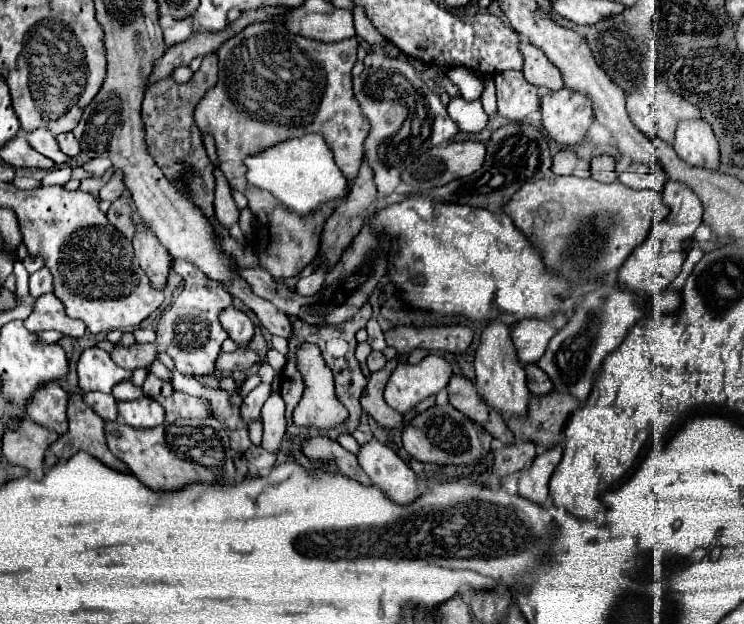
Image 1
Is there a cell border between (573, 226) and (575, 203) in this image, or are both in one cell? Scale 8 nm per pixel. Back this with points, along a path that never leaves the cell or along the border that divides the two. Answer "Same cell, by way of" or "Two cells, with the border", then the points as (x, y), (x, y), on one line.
Same cell, by way of (576, 215)

